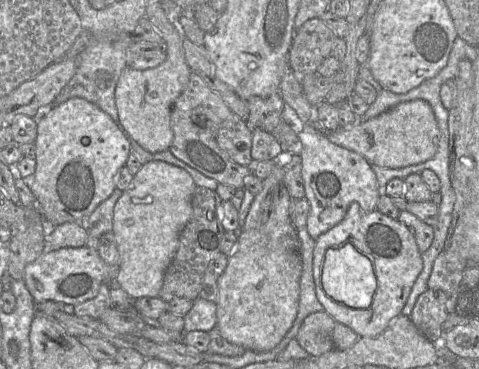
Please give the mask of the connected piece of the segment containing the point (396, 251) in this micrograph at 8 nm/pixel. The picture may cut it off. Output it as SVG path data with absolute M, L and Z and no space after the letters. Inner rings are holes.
M352 203L344 219L320 235L313 251L313 276L316 296L324 311L336 322L351 328L360 338L373 338L382 334L391 321L401 315L412 287L423 269L422 253L412 232L398 220L376 211L365 212L358 203ZM352 244L372 262L377 278L377 289L371 305L366 309L353 309L329 297L323 289L321 276L328 248Z

